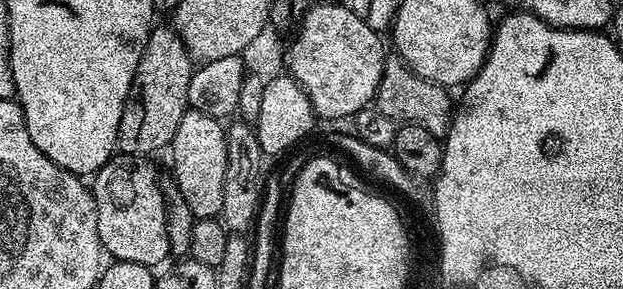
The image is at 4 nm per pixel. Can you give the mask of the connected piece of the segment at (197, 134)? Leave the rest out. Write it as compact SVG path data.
M186 110L171 143L171 173L183 192L191 212L199 218L217 218L223 208L223 176L227 176L227 136L222 119L212 118L198 110Z

